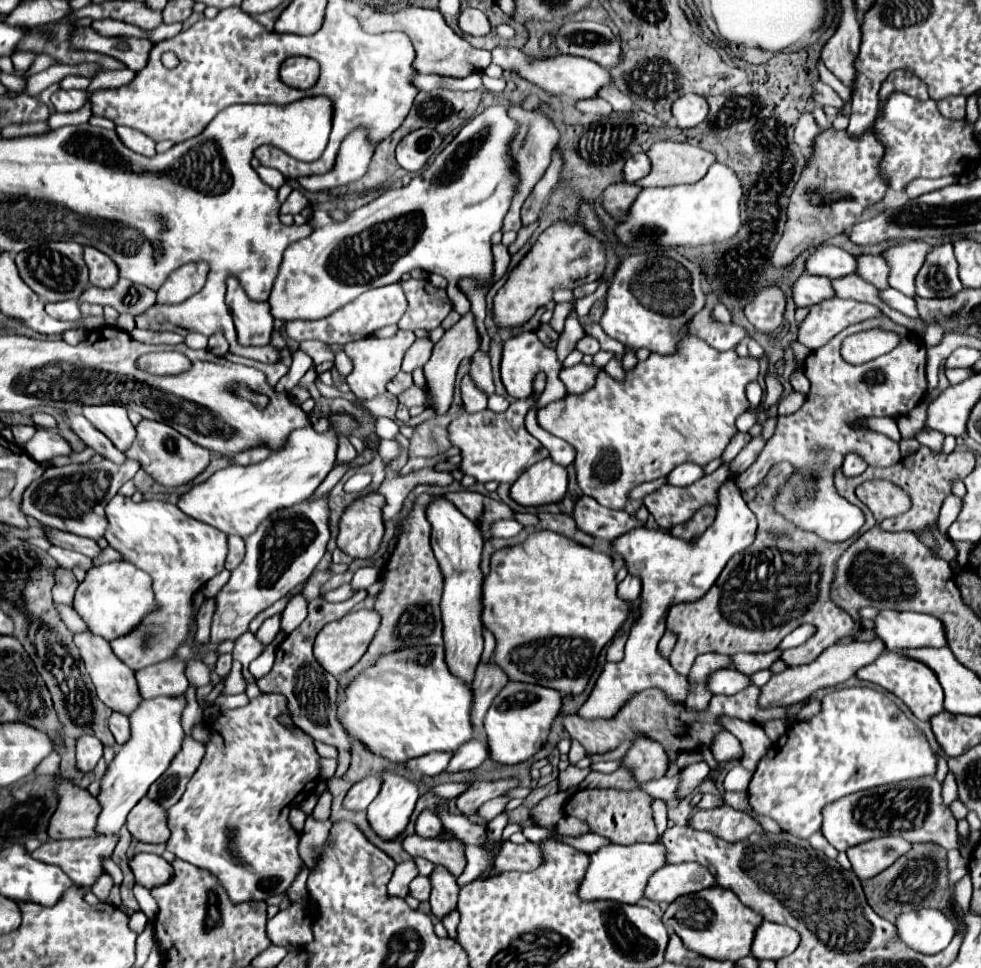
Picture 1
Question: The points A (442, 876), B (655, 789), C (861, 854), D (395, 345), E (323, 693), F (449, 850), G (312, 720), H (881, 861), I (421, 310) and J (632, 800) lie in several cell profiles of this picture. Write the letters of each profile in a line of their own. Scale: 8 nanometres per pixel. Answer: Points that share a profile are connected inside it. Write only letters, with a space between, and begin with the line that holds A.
A
B
C H
D
E G
F
I
J

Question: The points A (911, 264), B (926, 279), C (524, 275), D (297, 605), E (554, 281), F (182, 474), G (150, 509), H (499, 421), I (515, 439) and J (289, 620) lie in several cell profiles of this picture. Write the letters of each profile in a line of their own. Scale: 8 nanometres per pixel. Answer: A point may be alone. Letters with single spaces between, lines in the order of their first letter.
A
B
C E
D J
F
G
H I

